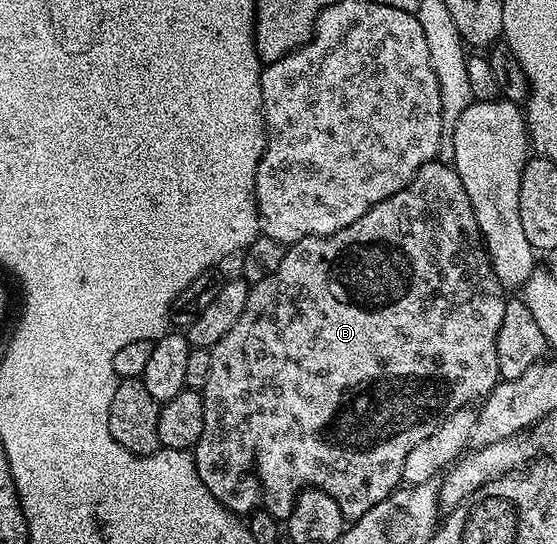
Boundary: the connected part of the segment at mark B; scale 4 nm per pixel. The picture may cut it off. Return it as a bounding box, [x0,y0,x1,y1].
[193,160,508,520]

